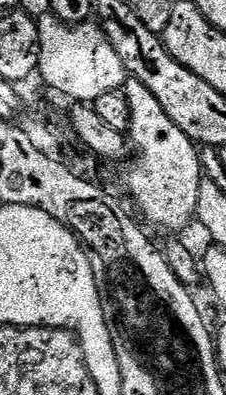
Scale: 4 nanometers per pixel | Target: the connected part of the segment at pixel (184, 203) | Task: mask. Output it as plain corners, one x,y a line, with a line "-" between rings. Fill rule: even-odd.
128,79
125,91
131,111
129,140
134,151
135,148
139,151
139,157
130,161
127,192
139,207
138,215
144,221
147,219
167,232
179,232
196,219
197,198
205,178
203,164
199,161
200,149
194,140
187,137
185,130
180,130
173,118
165,114
161,102
157,102
157,98
153,98
152,92
146,86
141,86
141,82

